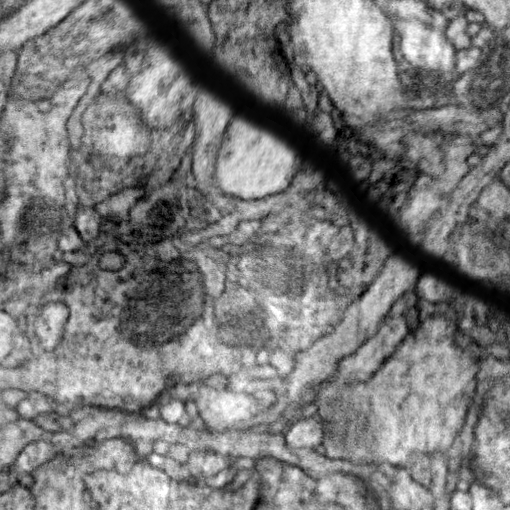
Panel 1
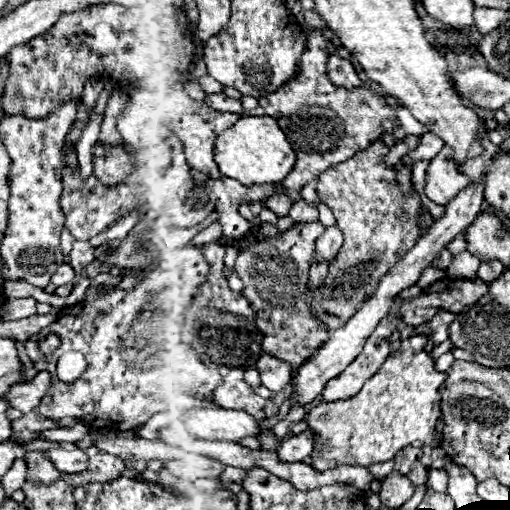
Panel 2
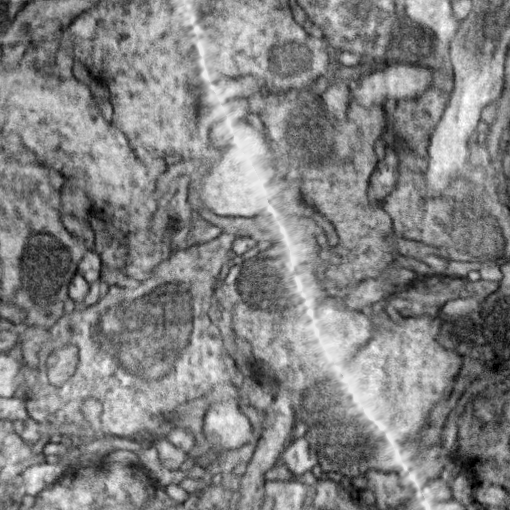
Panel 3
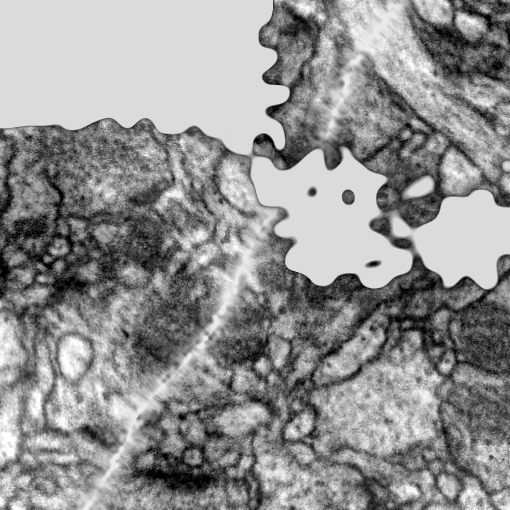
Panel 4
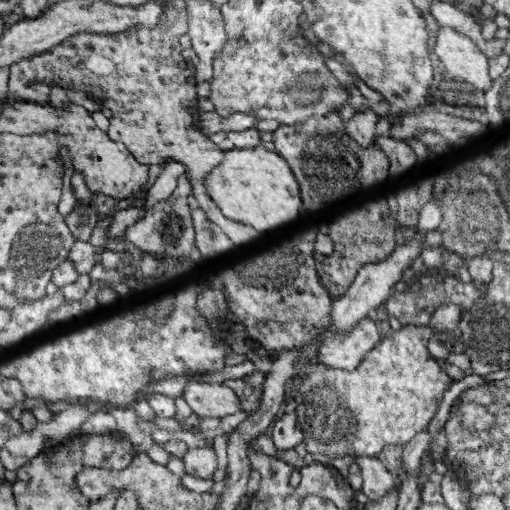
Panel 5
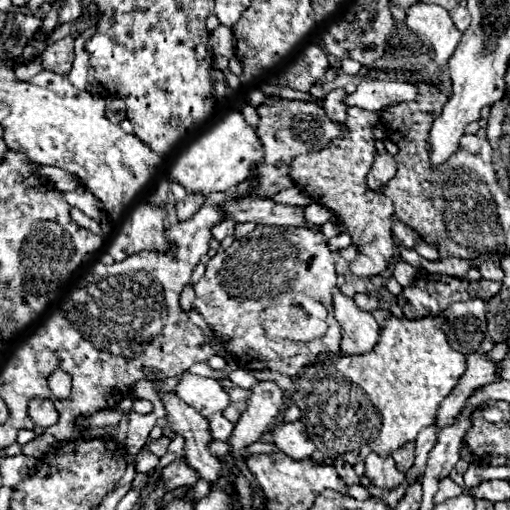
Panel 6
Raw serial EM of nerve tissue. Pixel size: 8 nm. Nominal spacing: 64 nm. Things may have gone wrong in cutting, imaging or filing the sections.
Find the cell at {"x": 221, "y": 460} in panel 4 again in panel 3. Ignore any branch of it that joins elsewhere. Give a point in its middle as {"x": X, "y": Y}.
{"x": 212, "y": 503}

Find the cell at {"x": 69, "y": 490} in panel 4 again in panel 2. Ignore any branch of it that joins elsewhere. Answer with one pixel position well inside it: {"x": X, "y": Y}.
{"x": 42, "y": 471}

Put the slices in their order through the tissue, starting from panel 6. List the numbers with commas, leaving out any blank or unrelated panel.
6, 3, 5, 1, 2, 4

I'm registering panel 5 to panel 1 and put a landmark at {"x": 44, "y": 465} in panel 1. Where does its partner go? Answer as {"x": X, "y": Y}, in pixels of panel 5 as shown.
{"x": 27, "y": 464}

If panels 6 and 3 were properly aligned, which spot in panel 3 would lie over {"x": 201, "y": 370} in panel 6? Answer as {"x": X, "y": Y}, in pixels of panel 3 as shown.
{"x": 224, "y": 386}

